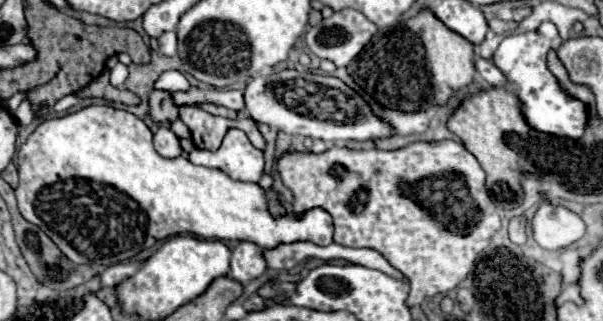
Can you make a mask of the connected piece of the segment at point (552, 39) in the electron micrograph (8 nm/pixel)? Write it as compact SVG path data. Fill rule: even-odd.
M543 22L537 30L505 36L497 52L493 54L493 64L507 76L511 84L519 88L523 114L533 128L555 136L579 138L583 136L587 126L587 108L583 106L583 102L563 92L557 78L547 68L547 52L559 44L561 44L561 36L557 28L551 22Z

